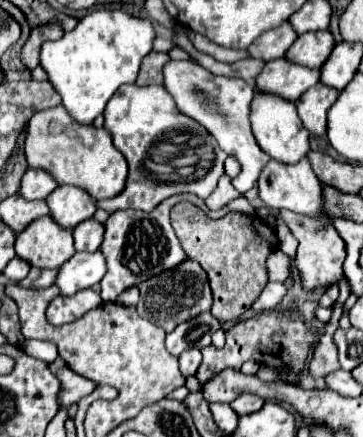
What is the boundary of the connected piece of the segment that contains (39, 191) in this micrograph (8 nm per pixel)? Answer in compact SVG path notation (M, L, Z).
M27 170L21 178L19 194L25 200L43 200L57 188L57 182L45 170Z

